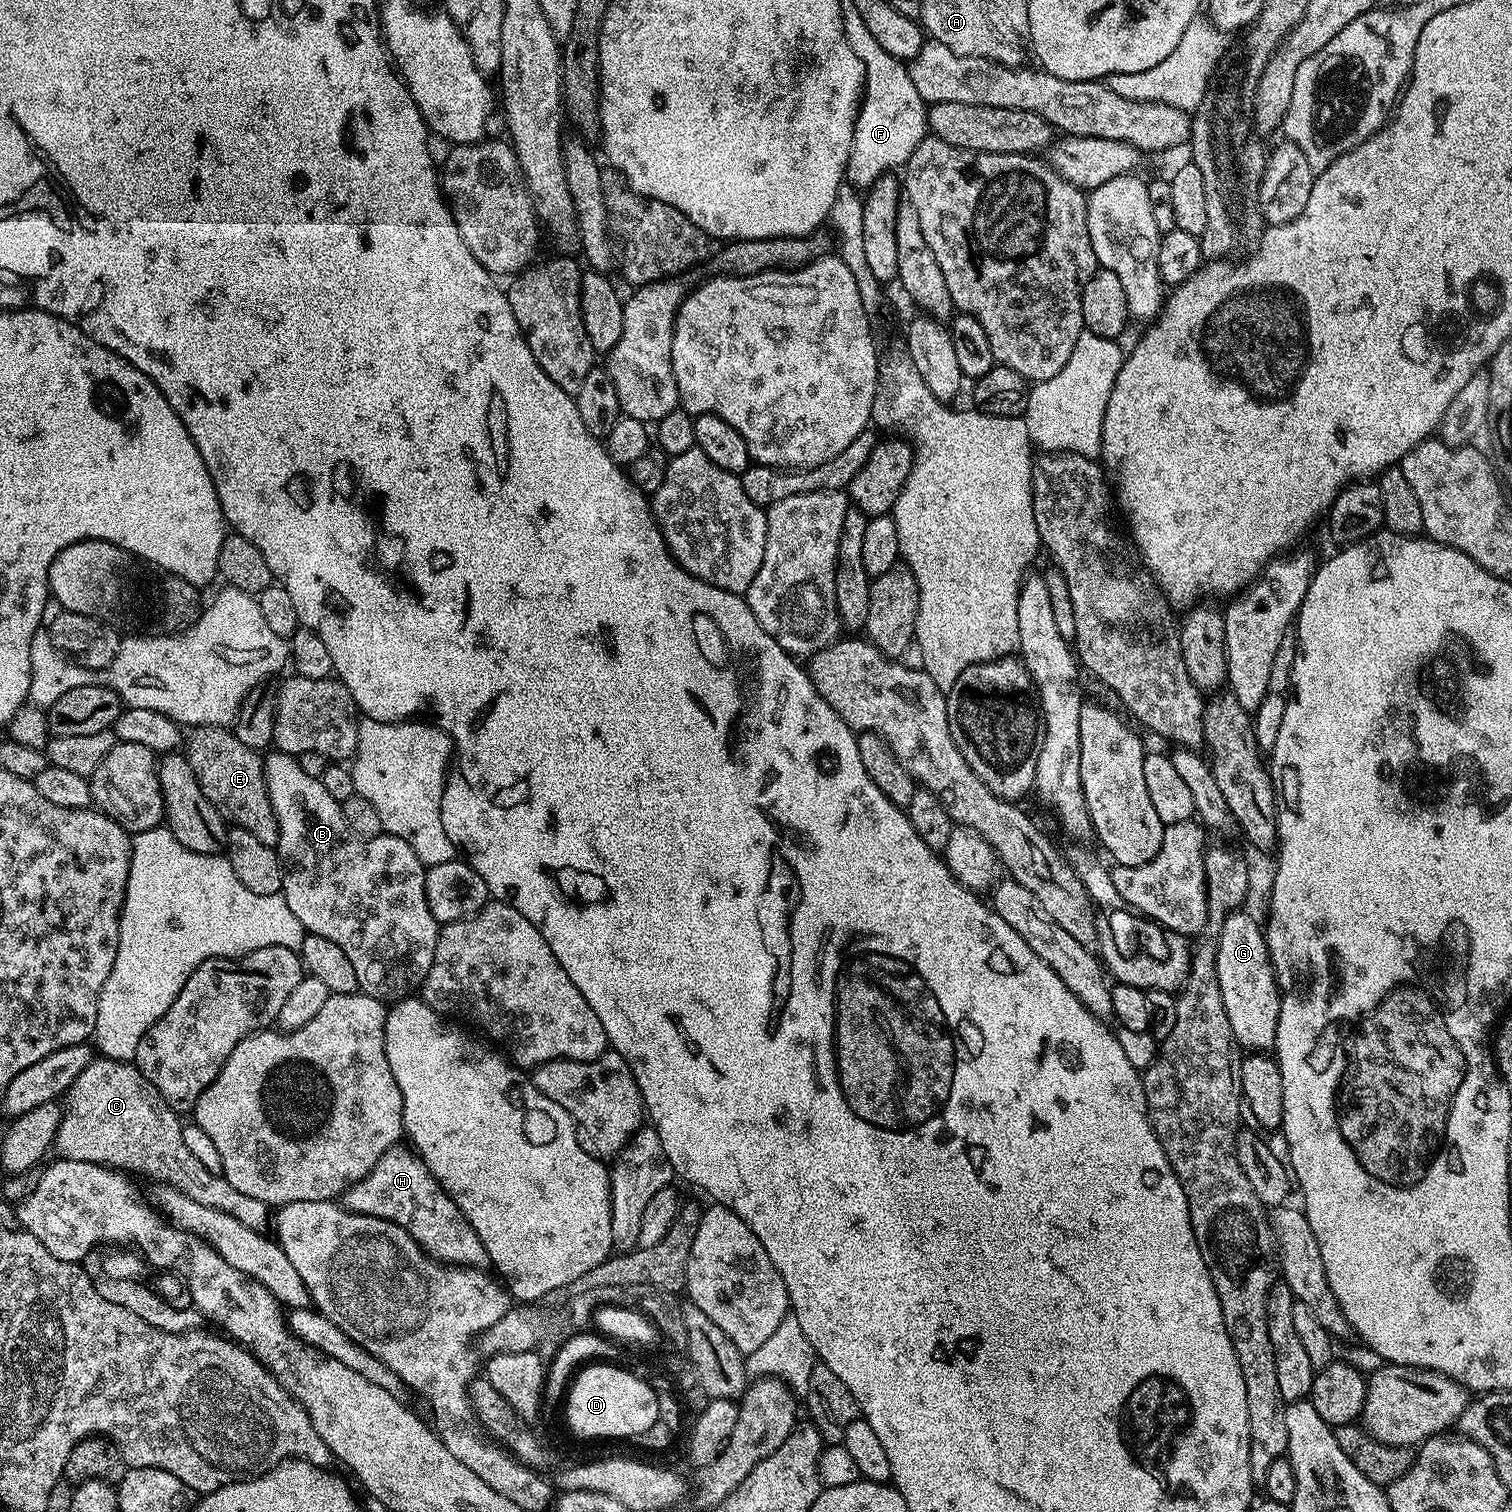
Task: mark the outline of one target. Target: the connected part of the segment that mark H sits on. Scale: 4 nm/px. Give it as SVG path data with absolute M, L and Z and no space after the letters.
M393 1146L378 1158L374 1170L364 1180L351 1184L342 1203L352 1212L384 1217L402 1226L425 1248L428 1255L446 1264L479 1268L488 1264L488 1255L456 1203L419 1159L411 1147Z

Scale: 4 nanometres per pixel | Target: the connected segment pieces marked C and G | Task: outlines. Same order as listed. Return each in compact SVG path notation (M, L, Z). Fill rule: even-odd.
M93 1058L78 1074L78 1078L72 1083L70 1097L72 1101L64 1108L64 1117L58 1126L58 1132L54 1141L54 1148L63 1159L77 1160L78 1162L90 1162L91 1164L102 1164L105 1166L117 1166L121 1164L124 1168L137 1168L148 1176L153 1176L156 1182L163 1182L170 1187L181 1191L203 1206L213 1210L230 1214L242 1225L257 1230L264 1230L270 1224L269 1205L258 1202L258 1198L249 1198L246 1194L238 1194L230 1182L222 1174L210 1174L194 1154L190 1154L186 1142L182 1142L182 1130L184 1124L179 1120L177 1109L171 1108L158 1094L158 1090L149 1080L144 1077L135 1063L123 1060L112 1060L109 1058Z
M1237 910L1225 918L1222 934L1216 943L1216 969L1222 990L1222 1006L1230 1018L1237 1045L1244 1050L1268 1050L1276 1043L1278 1014L1280 1013L1280 987L1276 984L1276 971L1268 953L1265 929L1245 910Z

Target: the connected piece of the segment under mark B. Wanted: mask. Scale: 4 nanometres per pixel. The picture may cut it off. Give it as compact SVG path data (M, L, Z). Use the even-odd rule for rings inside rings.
M269 751L267 753L269 756L265 755L263 762L264 781L268 787L270 802L272 803L272 809L276 815L278 830L280 831L278 851L286 869L282 889L286 906L290 906L292 913L298 917L298 922L302 922L305 933L321 936L322 938L330 938L330 942L334 942L334 946L340 947L342 954L346 954L346 958L350 958L350 963L354 966L354 974L358 974L358 989L364 995L373 996L376 1000L395 1002L407 997L409 994L415 993L412 991L415 988L417 991L423 985L425 978L428 976L430 966L434 962L434 952L438 946L438 938L440 937L441 930L441 925L436 923L434 914L428 909L426 878L424 877L426 865L420 861L418 854L414 854L414 850L410 850L410 846L406 846L406 842L402 842L402 838L393 836L391 838L363 840L362 837L355 836L350 830L350 826L346 826L346 818L344 817L344 809L341 801L330 798L330 793L326 790L323 780L310 778L310 774L306 774L306 770L302 770L299 759L293 756L291 751L280 751L284 752Z

